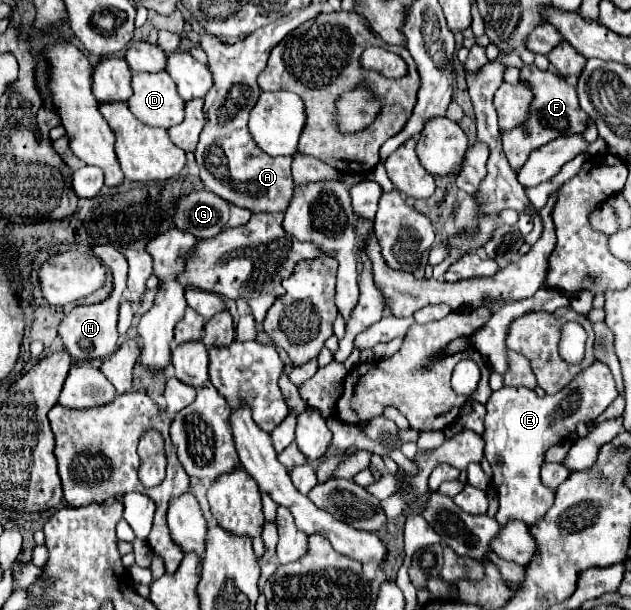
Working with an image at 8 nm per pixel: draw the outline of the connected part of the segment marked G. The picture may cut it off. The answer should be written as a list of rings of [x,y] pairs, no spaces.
[[[194,191],[176,201],[176,227],[198,239],[216,237],[224,227],[244,225],[250,217],[252,211],[236,207],[208,191]]]

